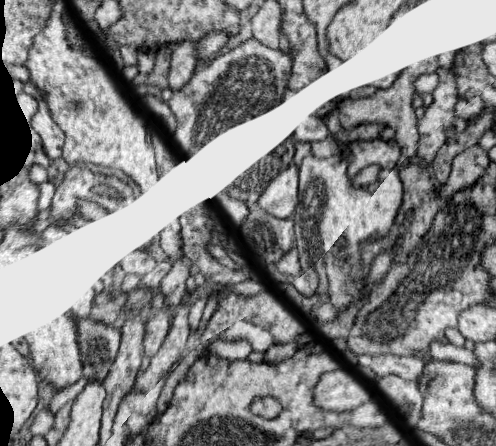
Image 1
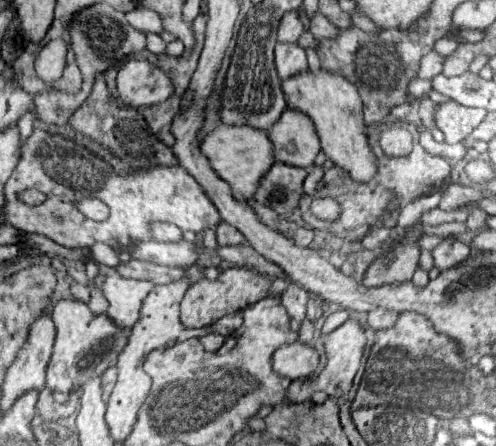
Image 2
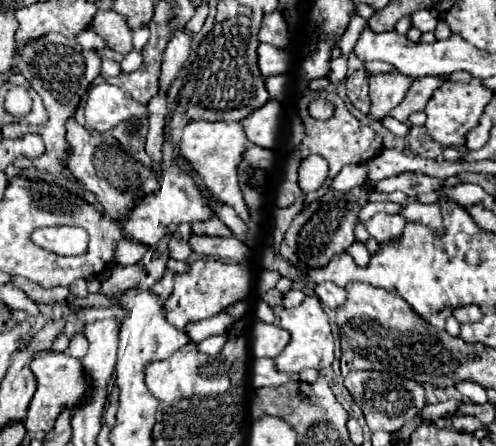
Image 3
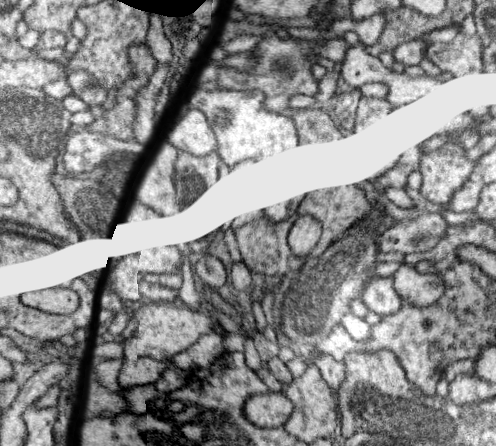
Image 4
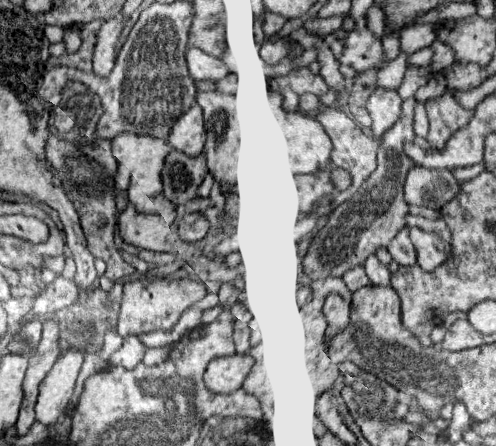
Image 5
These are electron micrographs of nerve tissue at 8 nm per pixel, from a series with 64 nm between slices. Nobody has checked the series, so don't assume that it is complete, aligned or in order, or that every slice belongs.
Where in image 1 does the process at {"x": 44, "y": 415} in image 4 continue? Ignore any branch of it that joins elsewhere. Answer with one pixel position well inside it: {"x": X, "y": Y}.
{"x": 84, "y": 432}

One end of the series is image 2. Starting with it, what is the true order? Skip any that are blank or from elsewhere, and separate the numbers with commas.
2, 3, 4, 5, 1

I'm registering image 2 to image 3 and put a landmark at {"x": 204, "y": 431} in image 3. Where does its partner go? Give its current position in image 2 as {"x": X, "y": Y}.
{"x": 184, "y": 413}

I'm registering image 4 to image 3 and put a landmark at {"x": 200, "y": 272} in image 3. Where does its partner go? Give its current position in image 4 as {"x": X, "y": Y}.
{"x": 155, "y": 315}

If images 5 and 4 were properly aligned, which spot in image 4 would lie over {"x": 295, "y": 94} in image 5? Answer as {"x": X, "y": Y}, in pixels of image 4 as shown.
{"x": 277, "y": 95}

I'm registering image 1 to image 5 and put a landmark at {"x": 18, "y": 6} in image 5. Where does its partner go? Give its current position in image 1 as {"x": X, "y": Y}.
{"x": 97, "y": 23}

